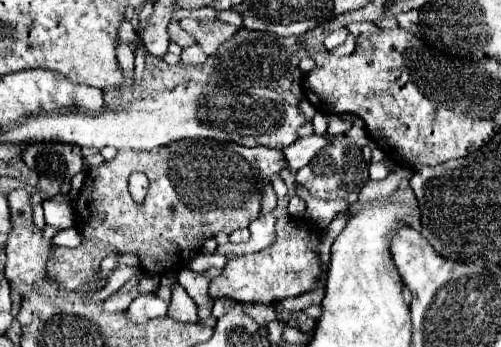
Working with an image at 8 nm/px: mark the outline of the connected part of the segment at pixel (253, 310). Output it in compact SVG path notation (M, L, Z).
M244 304L244 312L248 316L252 316L260 326L264 326L266 322L276 320L276 312L274 306L262 306L262 304Z

